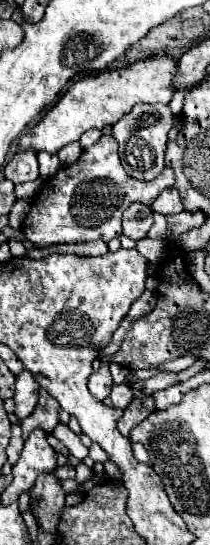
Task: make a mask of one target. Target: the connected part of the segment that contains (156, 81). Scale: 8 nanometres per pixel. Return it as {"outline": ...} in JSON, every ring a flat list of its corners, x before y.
{"outline":[[153,56,147,60,137,60,125,68,103,70,97,74,89,74,77,80,61,98,59,102,21,138,21,148,33,148,37,152,45,150,57,154,69,142,81,138,83,132,103,126,115,124,121,116,129,114,135,104,169,104,175,92,173,78,177,74,177,60,171,56]]}

